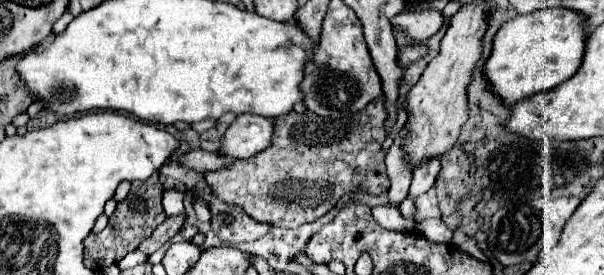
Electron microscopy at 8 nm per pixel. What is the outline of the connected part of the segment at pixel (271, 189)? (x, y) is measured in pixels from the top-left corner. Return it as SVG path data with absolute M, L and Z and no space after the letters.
M378 96L364 110L356 112L356 116L342 120L322 118L312 112L304 114L288 112L286 116L272 120L274 136L266 150L258 152L248 160L234 160L230 166L206 172L204 180L220 200L242 206L244 212L250 214L256 222L280 228L298 228L306 222L314 222L320 216L324 216L340 200L344 192L348 192L358 184L364 184L370 194L382 194L390 188L390 180L386 176L386 166L384 166L384 152L382 152L382 142L386 140L384 120L386 120L384 96Z

